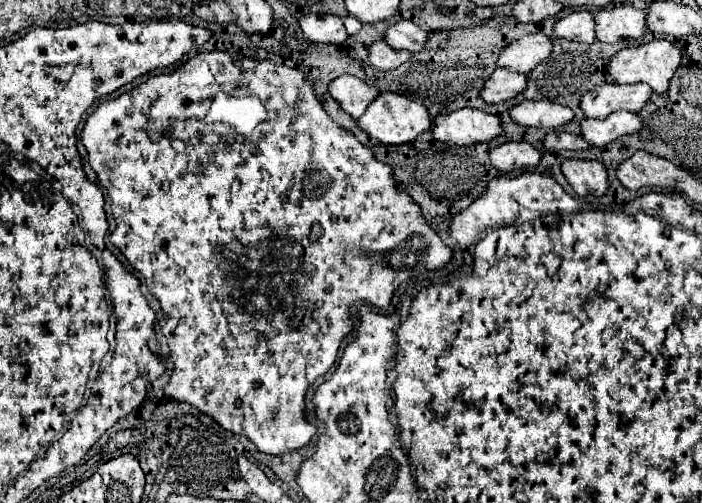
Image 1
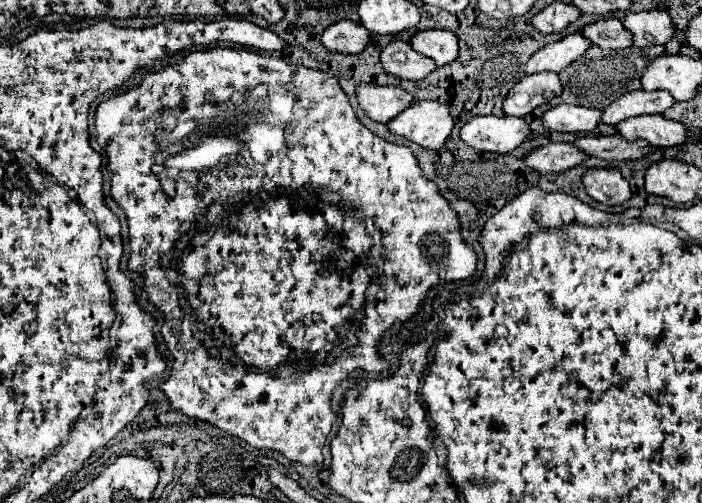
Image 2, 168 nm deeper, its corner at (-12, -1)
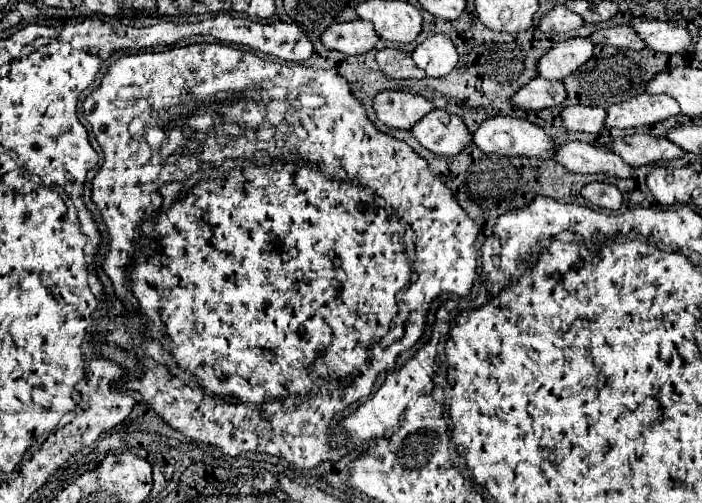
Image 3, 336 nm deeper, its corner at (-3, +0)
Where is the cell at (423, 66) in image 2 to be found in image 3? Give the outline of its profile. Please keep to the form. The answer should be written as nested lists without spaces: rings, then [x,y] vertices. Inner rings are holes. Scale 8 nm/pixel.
[[[383,49],[377,53],[381,71],[391,79],[423,79],[425,73],[413,63],[413,59],[397,49]]]

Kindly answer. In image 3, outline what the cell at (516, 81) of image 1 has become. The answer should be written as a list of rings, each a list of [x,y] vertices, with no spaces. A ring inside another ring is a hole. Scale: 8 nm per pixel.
[[[541,77],[531,79],[523,89],[515,93],[511,99],[519,109],[545,109],[545,107],[559,107],[565,101],[565,87],[561,81],[545,81]]]

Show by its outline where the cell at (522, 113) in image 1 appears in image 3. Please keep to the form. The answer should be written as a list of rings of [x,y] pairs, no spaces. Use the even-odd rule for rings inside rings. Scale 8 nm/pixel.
[[[565,107],[563,121],[571,131],[585,131],[585,133],[599,133],[605,127],[607,111],[603,107]]]

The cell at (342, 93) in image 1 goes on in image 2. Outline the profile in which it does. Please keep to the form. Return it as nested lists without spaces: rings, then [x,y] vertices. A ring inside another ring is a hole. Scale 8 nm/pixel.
[[[360,84],[356,88],[356,98],[360,108],[376,122],[388,122],[414,100],[412,94],[402,88],[378,84]]]

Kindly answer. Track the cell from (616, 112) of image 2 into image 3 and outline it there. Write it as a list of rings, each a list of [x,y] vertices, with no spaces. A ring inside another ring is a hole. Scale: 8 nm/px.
[[[643,93],[625,103],[613,105],[607,111],[605,125],[617,127],[617,129],[633,129],[633,127],[645,127],[645,125],[659,123],[679,113],[681,113],[681,107],[673,97]]]

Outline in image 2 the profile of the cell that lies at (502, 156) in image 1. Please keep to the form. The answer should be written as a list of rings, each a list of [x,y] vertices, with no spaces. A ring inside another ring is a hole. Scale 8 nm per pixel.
[[[548,144],[536,150],[530,150],[524,156],[524,164],[540,174],[552,174],[552,172],[564,172],[576,164],[580,164],[586,158],[574,144]]]

